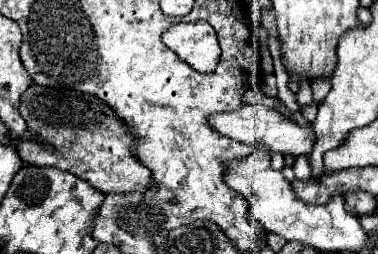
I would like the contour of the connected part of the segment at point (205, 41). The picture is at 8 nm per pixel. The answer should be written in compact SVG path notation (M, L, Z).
M206 21L176 23L164 33L162 41L200 73L210 73L218 65L220 45L216 31Z

